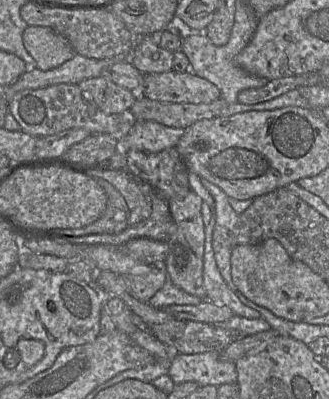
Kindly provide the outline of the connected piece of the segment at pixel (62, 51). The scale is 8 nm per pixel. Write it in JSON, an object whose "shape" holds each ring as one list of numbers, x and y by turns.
{"shape":[[28,25,22,38,37,68,43,71,59,67,76,54,70,42,50,27]]}

